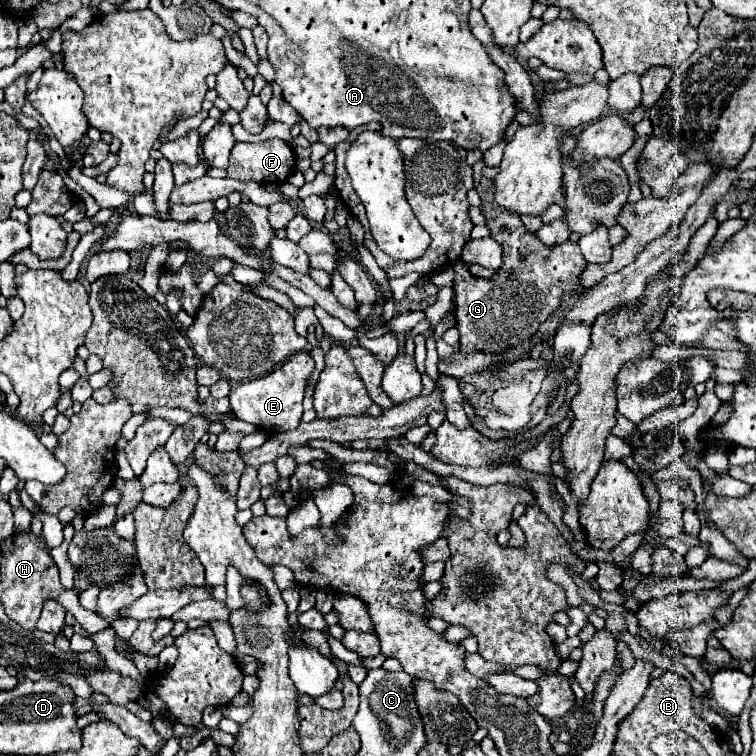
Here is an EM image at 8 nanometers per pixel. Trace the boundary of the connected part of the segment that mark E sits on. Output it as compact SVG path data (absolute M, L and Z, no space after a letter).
M301 351L301 353L293 355L289 361L285 361L281 367L271 371L267 377L243 381L229 395L235 417L241 421L253 423L255 427L261 427L269 433L295 429L301 423L301 415L303 415L301 403L303 403L305 389L309 385L309 377L311 377L313 369L315 369L315 361L311 359L311 355L307 351Z

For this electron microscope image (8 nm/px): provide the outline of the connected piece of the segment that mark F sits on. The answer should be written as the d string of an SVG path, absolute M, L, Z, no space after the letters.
M281 139L261 143L235 143L227 167L231 179L249 183L283 183L293 173L295 153Z

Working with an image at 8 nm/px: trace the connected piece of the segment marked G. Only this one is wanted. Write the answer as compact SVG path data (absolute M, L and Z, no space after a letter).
M477 161L473 165L475 189L483 199L481 209L487 217L491 237L503 245L503 265L501 271L491 279L473 277L465 267L455 267L455 319L461 333L461 353L501 353L531 337L539 329L539 325L559 307L561 297L571 291L569 287L581 287L581 273L587 267L587 261L583 261L577 243L565 241L561 245L547 247L539 241L537 235L525 229L519 215L501 211L501 207L497 207L493 199L493 181L483 177L485 167L485 161Z

